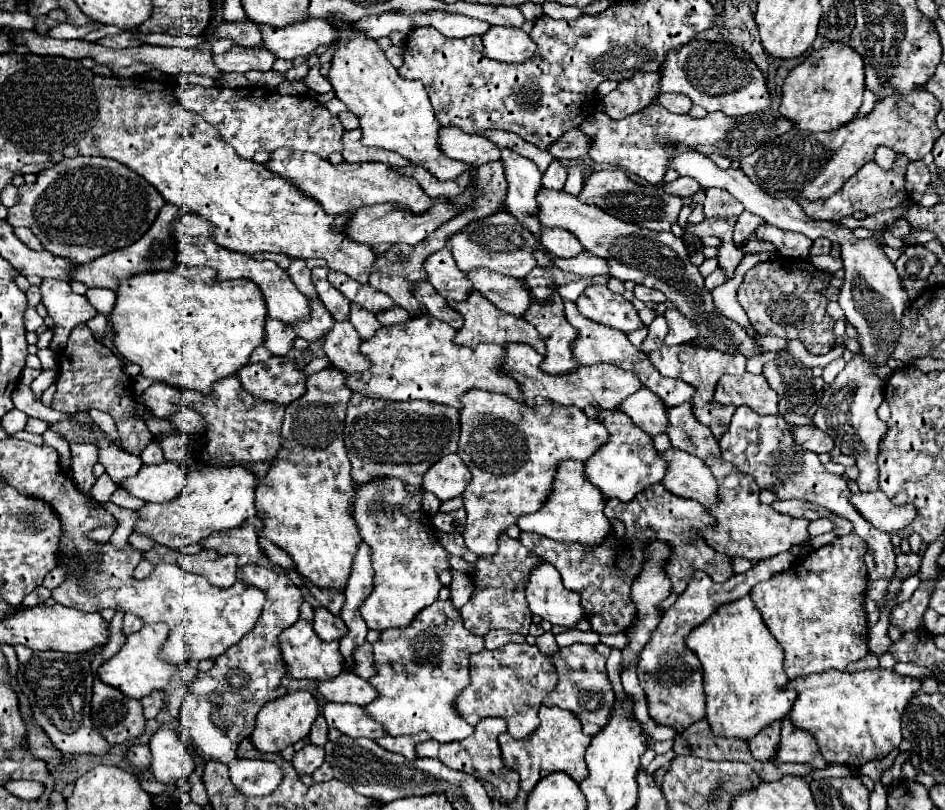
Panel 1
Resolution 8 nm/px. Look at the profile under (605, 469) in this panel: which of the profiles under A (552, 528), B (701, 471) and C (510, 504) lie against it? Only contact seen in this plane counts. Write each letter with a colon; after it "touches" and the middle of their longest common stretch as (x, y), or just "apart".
A: touches (593, 484)
B: touches (667, 467)
C: touches (602, 444)

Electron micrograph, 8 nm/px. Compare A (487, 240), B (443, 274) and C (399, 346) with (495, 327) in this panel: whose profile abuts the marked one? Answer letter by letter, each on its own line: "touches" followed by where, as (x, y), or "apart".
A: apart
B: touches (464, 298)
C: touches (473, 347)

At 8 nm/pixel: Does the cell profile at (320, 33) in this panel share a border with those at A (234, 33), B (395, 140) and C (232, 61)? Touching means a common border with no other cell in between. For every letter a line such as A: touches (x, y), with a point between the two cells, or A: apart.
A: touches (261, 33)
B: touches (335, 26)
C: touches (268, 50)

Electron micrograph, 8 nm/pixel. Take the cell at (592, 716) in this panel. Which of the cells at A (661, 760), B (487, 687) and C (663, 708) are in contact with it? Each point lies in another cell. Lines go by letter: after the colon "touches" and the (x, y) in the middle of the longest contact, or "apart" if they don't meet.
A: apart
B: touches (556, 682)
C: apart

